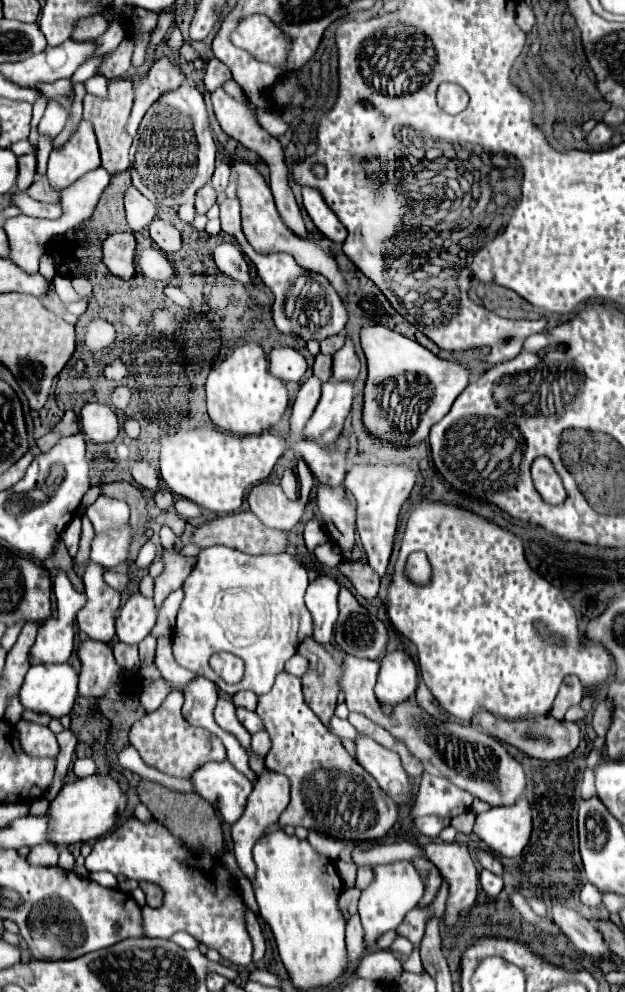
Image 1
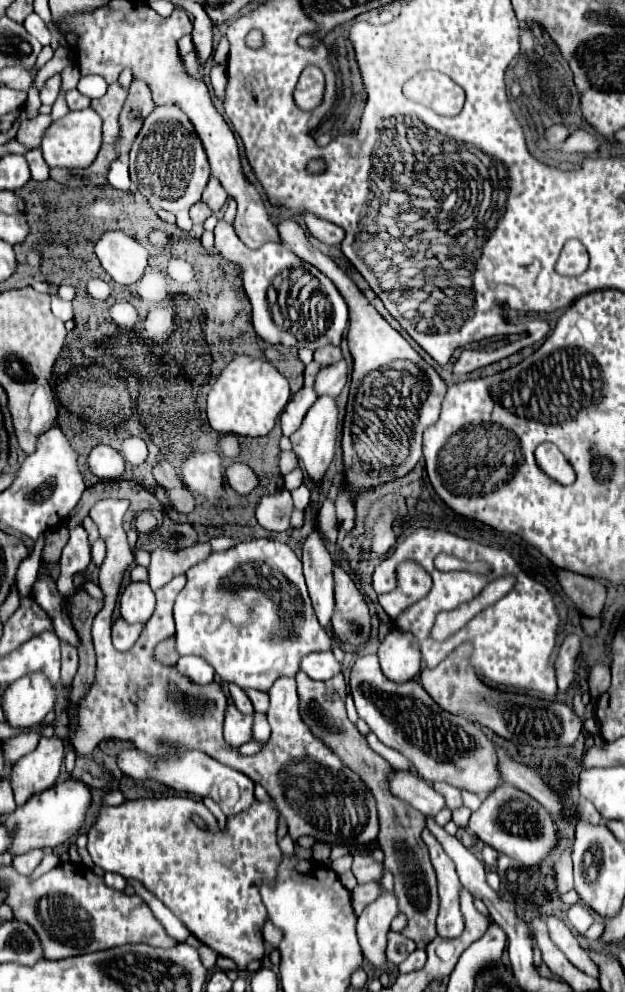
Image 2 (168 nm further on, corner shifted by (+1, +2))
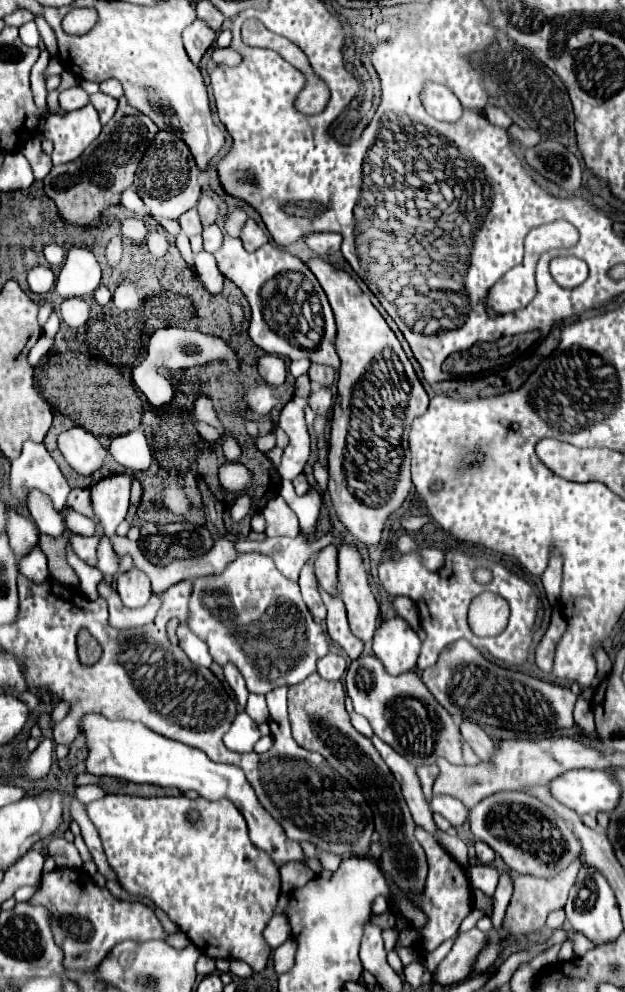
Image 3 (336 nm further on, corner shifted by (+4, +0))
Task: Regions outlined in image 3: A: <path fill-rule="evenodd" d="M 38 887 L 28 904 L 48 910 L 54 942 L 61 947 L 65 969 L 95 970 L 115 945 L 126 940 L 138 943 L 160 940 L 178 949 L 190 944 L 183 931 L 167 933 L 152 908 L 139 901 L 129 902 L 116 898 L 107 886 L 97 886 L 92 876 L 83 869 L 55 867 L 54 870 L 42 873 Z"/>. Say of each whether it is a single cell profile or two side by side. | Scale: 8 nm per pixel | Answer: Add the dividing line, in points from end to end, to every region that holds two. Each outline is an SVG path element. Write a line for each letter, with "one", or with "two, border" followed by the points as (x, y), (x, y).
A: one

